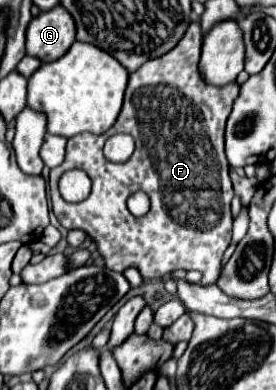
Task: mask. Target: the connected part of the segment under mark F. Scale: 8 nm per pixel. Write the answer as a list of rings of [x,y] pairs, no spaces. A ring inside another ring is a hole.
[[[192,22],[184,38],[168,54],[148,60],[136,72],[130,74],[126,98],[116,124],[106,134],[78,134],[66,144],[66,160],[50,172],[50,200],[52,212],[56,212],[58,222],[72,230],[82,228],[94,242],[106,266],[116,272],[124,272],[128,266],[136,266],[144,280],[162,278],[178,268],[200,270],[204,276],[200,284],[214,284],[220,276],[222,254],[230,244],[232,236],[232,216],[230,200],[234,196],[232,182],[228,176],[228,160],[224,156],[224,124],[232,110],[232,102],[238,96],[238,84],[216,88],[206,84],[198,72],[198,58],[202,46],[202,32],[198,22]],[[126,132],[136,140],[136,150],[124,164],[106,162],[102,146],[112,134]],[[68,170],[84,170],[92,180],[92,192],[84,202],[70,204],[60,196],[58,180]],[[134,192],[146,192],[150,196],[152,208],[146,216],[136,218],[130,214],[126,200]]]

